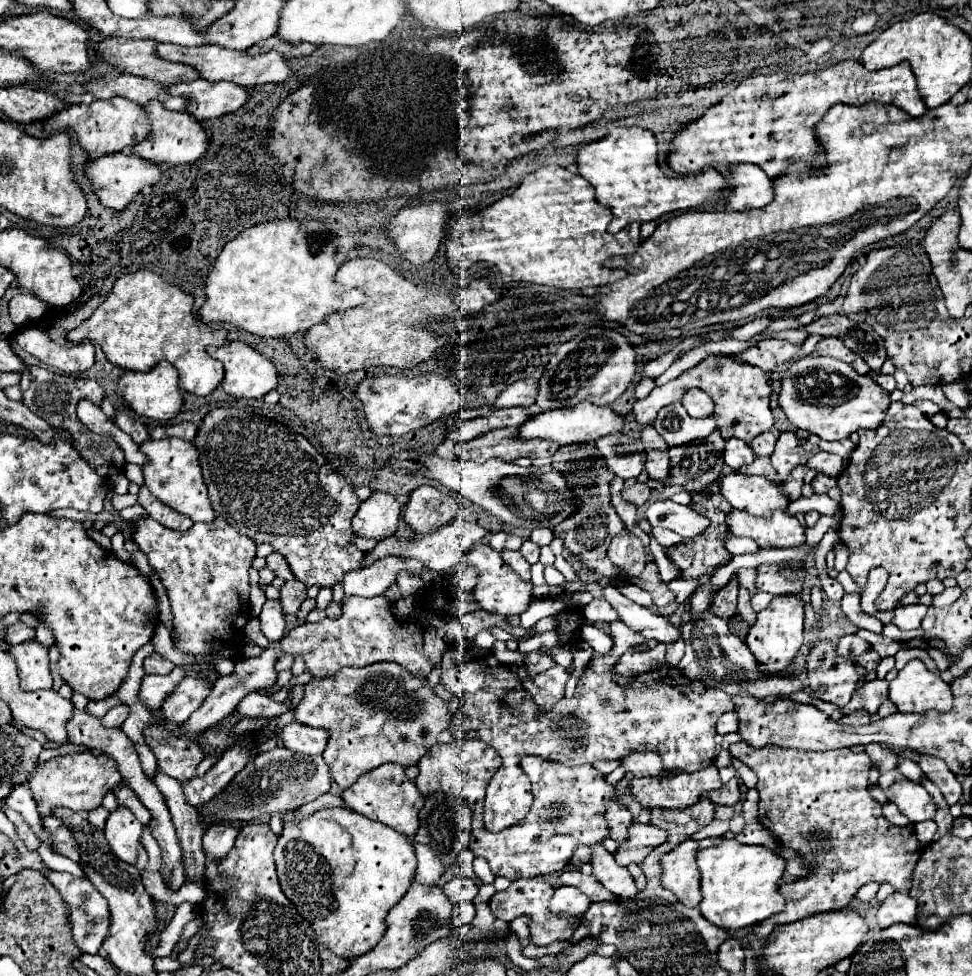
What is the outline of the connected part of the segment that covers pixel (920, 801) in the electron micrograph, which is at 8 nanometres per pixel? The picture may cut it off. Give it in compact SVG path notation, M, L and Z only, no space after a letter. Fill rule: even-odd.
M897 769L880 774L878 784L888 800L894 802L898 810L910 818L910 822L916 824L922 820L932 820L936 816L936 804L924 786L908 780Z

